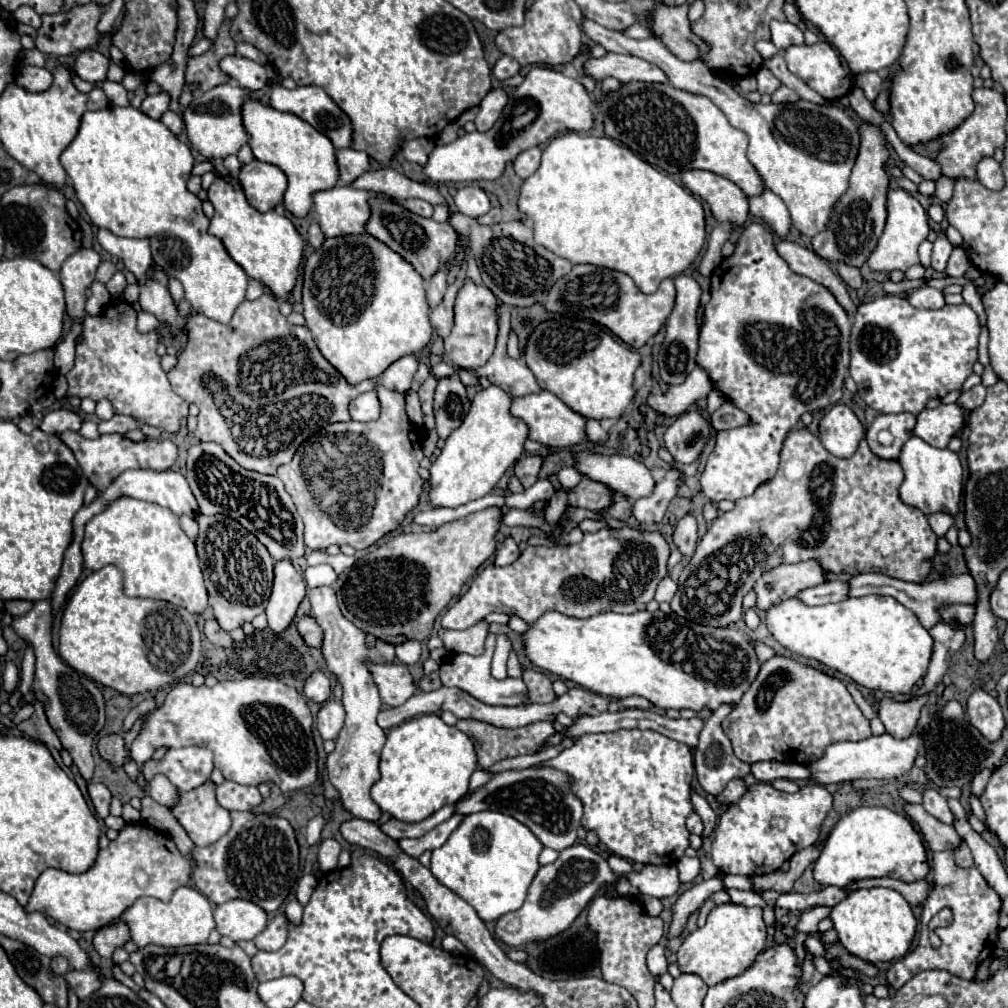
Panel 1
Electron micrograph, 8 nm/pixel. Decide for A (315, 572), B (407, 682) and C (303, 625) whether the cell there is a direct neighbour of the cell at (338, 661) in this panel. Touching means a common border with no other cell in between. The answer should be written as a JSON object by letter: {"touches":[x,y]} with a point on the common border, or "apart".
{"A":{"touches":[323,586]},"B":{"touches":[372,677]},"C":{"touches":[321,627]}}

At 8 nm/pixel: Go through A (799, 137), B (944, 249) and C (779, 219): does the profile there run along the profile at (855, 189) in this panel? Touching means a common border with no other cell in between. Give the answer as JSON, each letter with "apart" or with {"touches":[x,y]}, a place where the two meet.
{"A":{"touches":[848,182]},"B":"apart","C":"apart"}

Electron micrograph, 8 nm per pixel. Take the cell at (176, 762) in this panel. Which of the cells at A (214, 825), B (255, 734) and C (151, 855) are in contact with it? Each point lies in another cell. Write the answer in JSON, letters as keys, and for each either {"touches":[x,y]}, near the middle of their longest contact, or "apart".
{"A":{"touches":[195,788]},"B":{"touches":[197,745]},"C":"apart"}

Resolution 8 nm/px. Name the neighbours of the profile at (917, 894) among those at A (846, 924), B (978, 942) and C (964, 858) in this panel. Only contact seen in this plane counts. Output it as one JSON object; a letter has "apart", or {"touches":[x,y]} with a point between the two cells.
{"A":{"touches":[886,887]},"B":{"touches":[929,891]},"C":"apart"}

